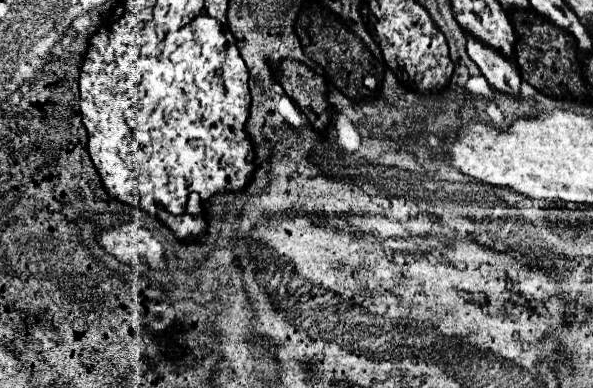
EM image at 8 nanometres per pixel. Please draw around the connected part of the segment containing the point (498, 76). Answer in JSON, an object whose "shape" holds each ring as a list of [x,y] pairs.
{"shape":[[[464,32],[464,36],[466,36],[466,52],[470,60],[480,68],[488,84],[506,94],[520,94],[522,80],[516,64],[510,58],[502,56],[498,50],[476,40],[472,34]]]}

